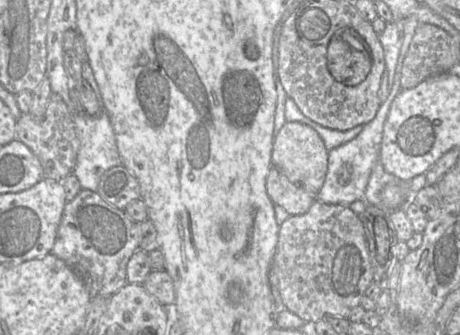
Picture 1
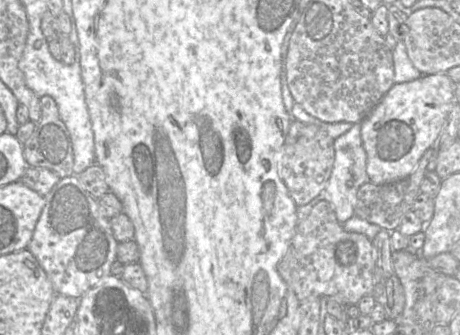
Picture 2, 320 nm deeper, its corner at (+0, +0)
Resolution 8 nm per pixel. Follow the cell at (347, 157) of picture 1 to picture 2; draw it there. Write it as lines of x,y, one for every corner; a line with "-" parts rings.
354,123
346,133
334,139
335,160
326,188
314,200
315,205
322,199
328,201
335,211
337,220
343,224
355,215
357,192
361,185
369,182
367,174
367,154
361,137
361,123

